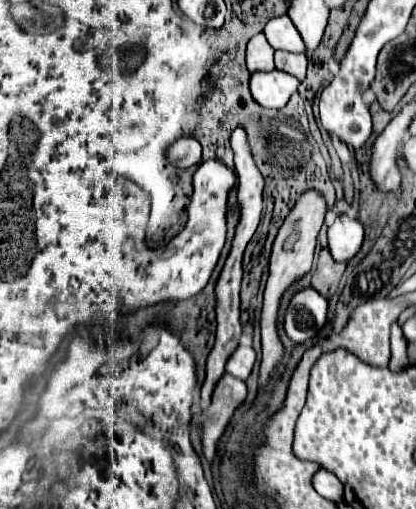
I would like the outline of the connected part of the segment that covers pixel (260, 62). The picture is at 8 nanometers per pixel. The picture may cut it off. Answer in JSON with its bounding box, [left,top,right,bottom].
[247,34,273,72]

